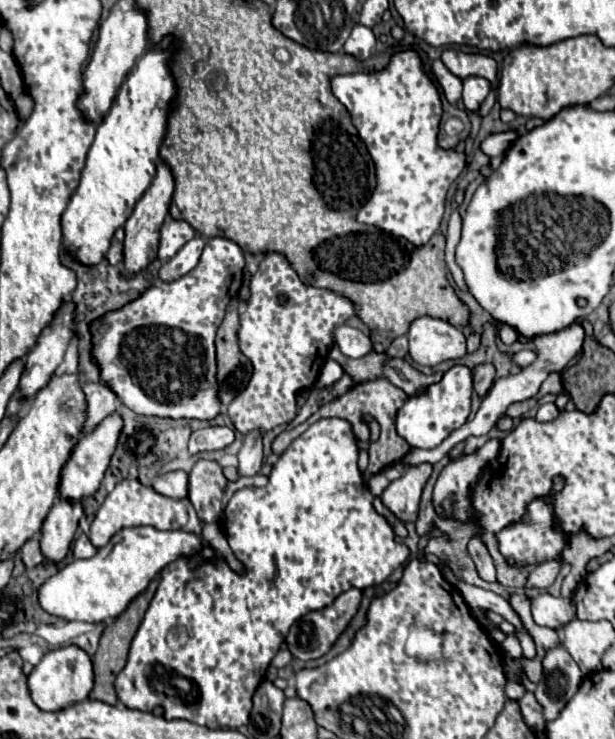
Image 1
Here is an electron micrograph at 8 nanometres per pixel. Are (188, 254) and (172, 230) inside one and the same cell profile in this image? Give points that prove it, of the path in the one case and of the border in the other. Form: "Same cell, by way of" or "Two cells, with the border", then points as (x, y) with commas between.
Two cells, with the border (162, 262), (172, 259), (183, 245), (186, 245), (191, 239), (199, 235)

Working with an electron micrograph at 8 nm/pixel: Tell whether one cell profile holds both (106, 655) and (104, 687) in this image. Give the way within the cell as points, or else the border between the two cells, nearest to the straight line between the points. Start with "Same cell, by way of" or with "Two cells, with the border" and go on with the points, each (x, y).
Same cell, by way of (105, 671)

